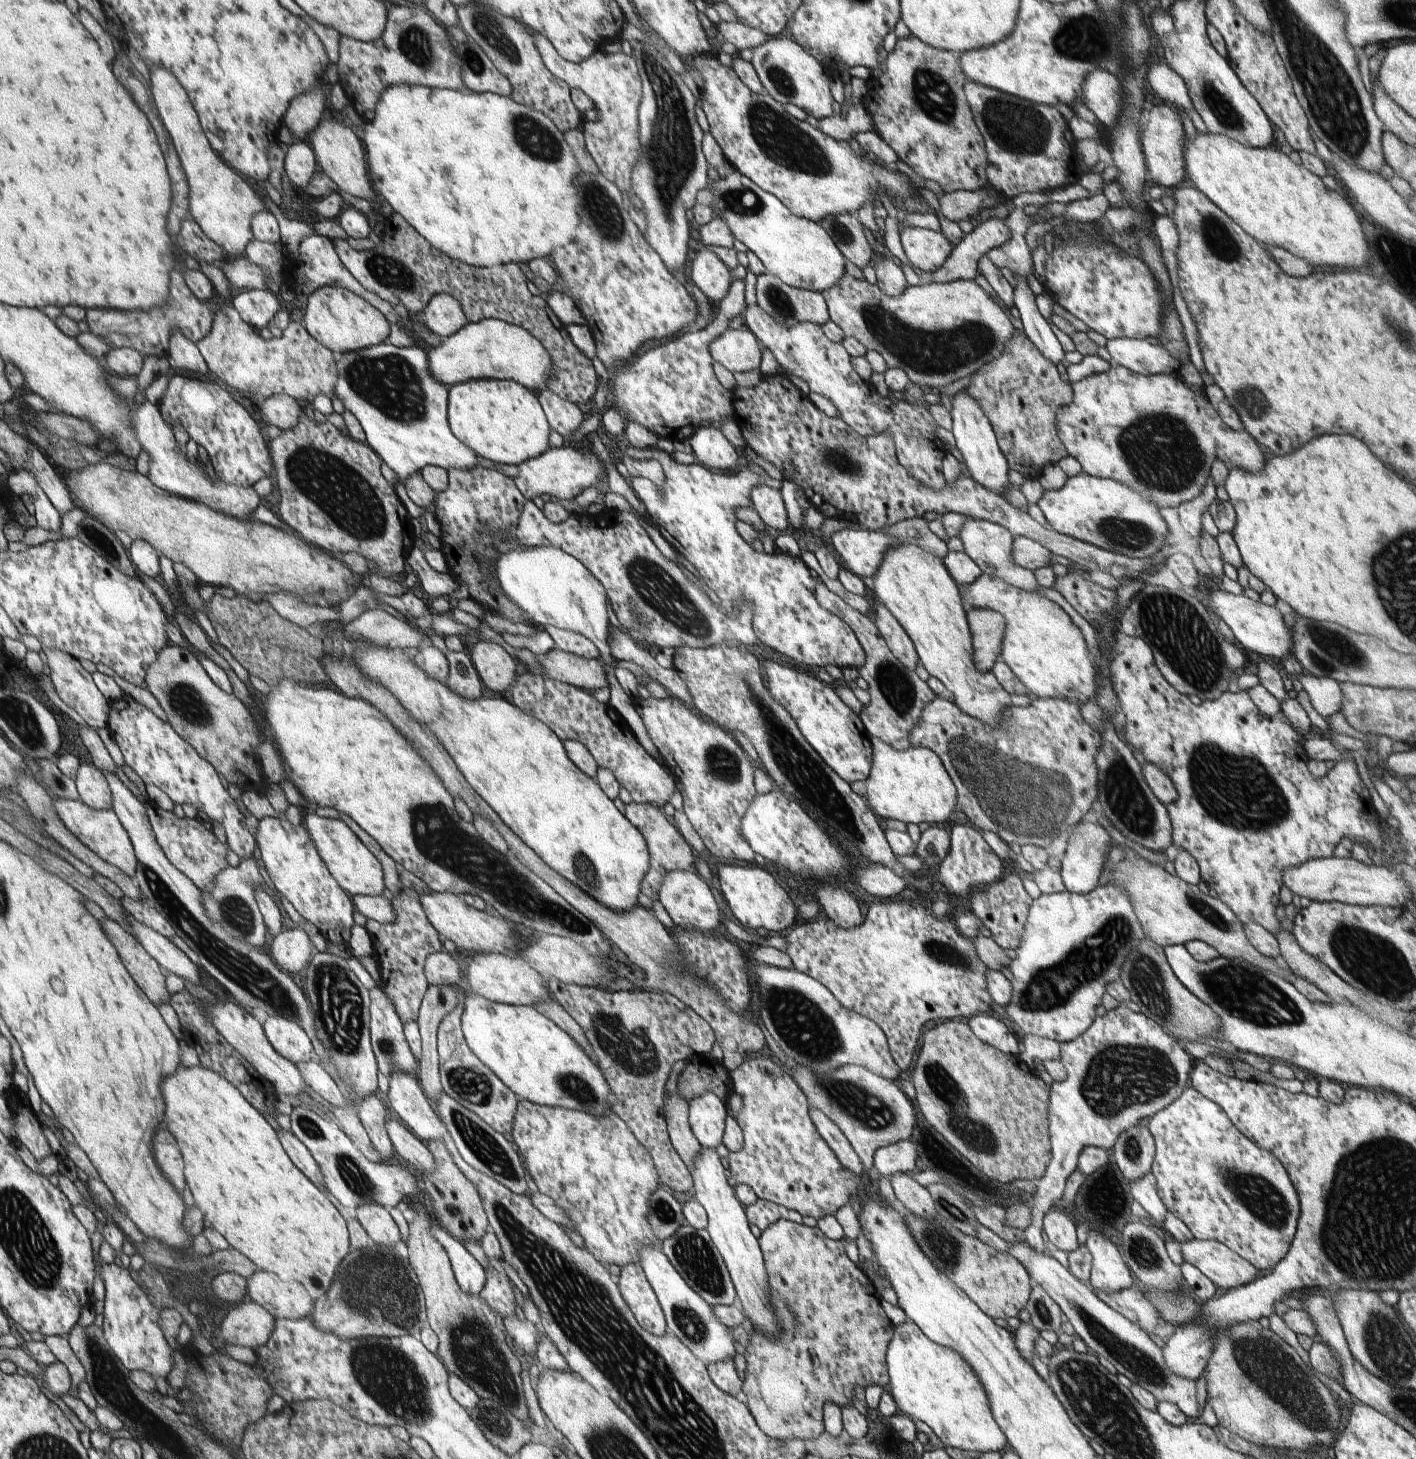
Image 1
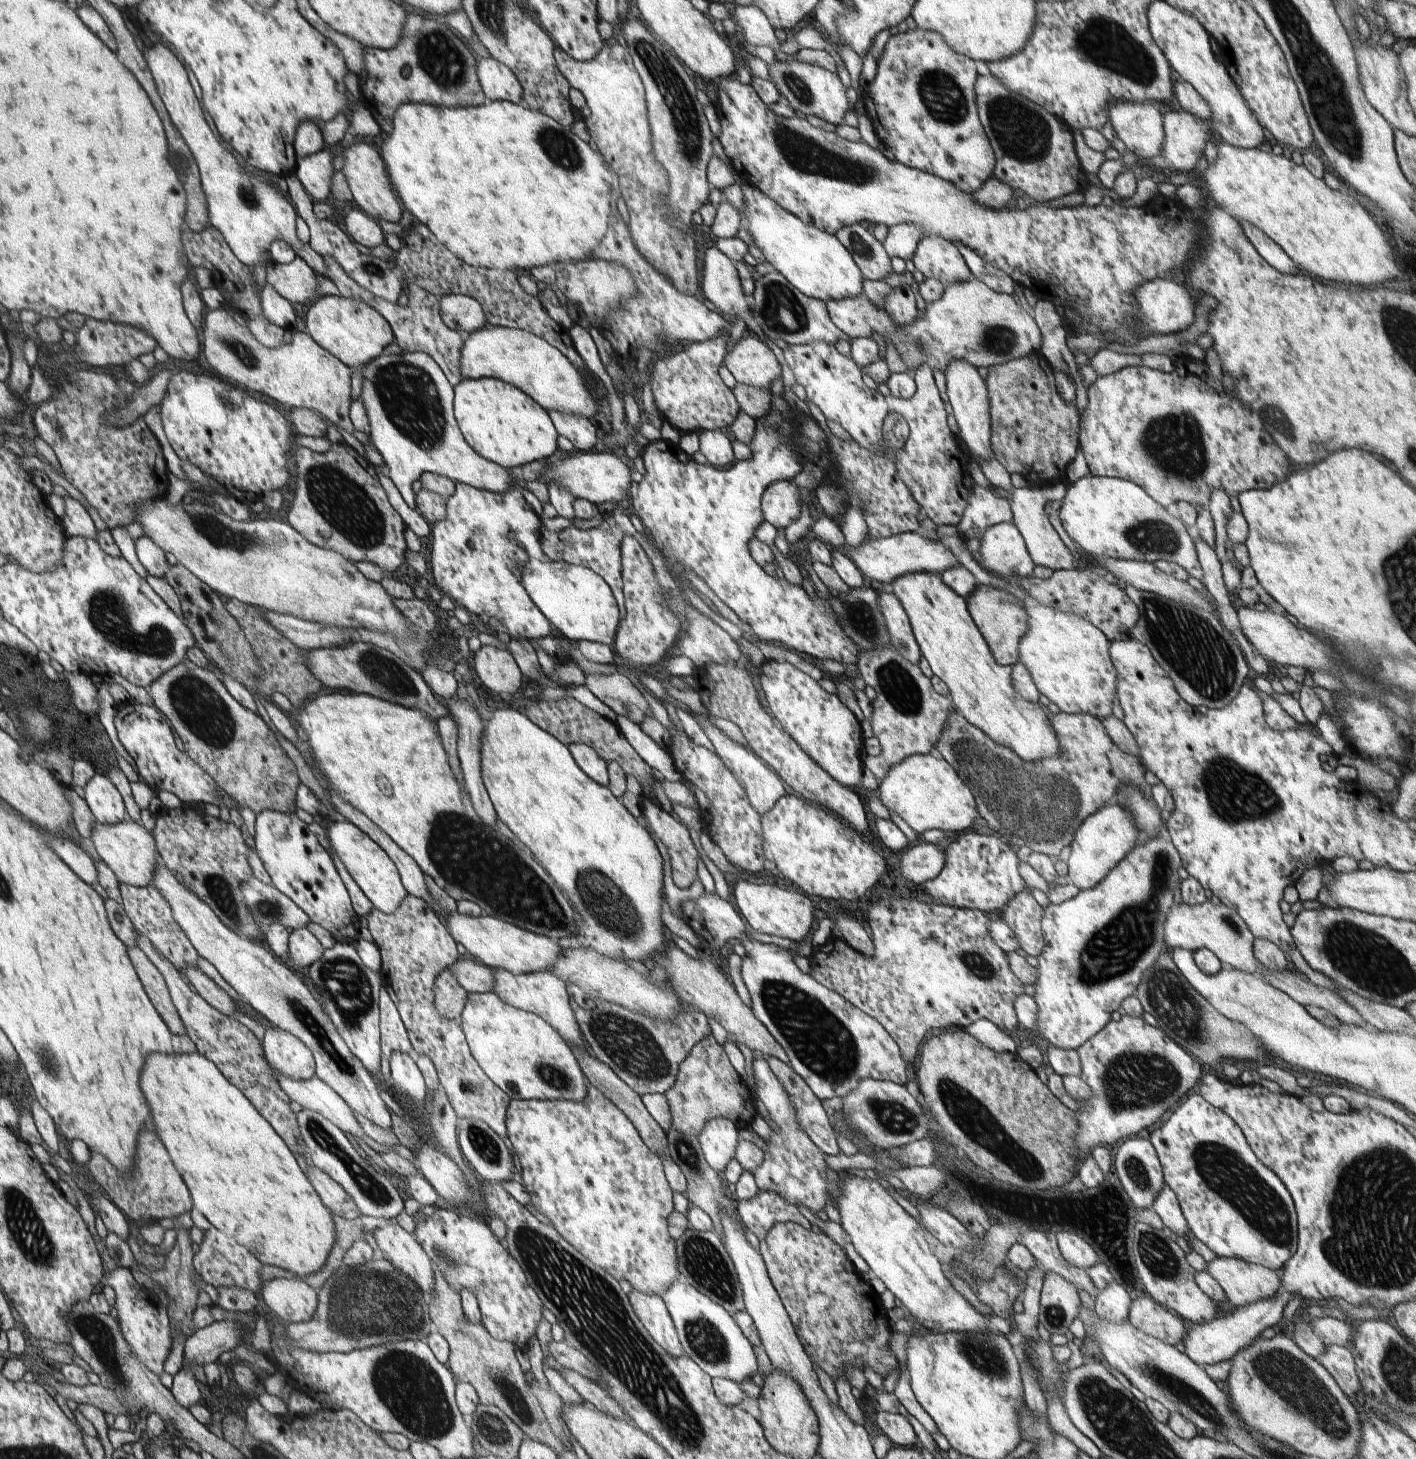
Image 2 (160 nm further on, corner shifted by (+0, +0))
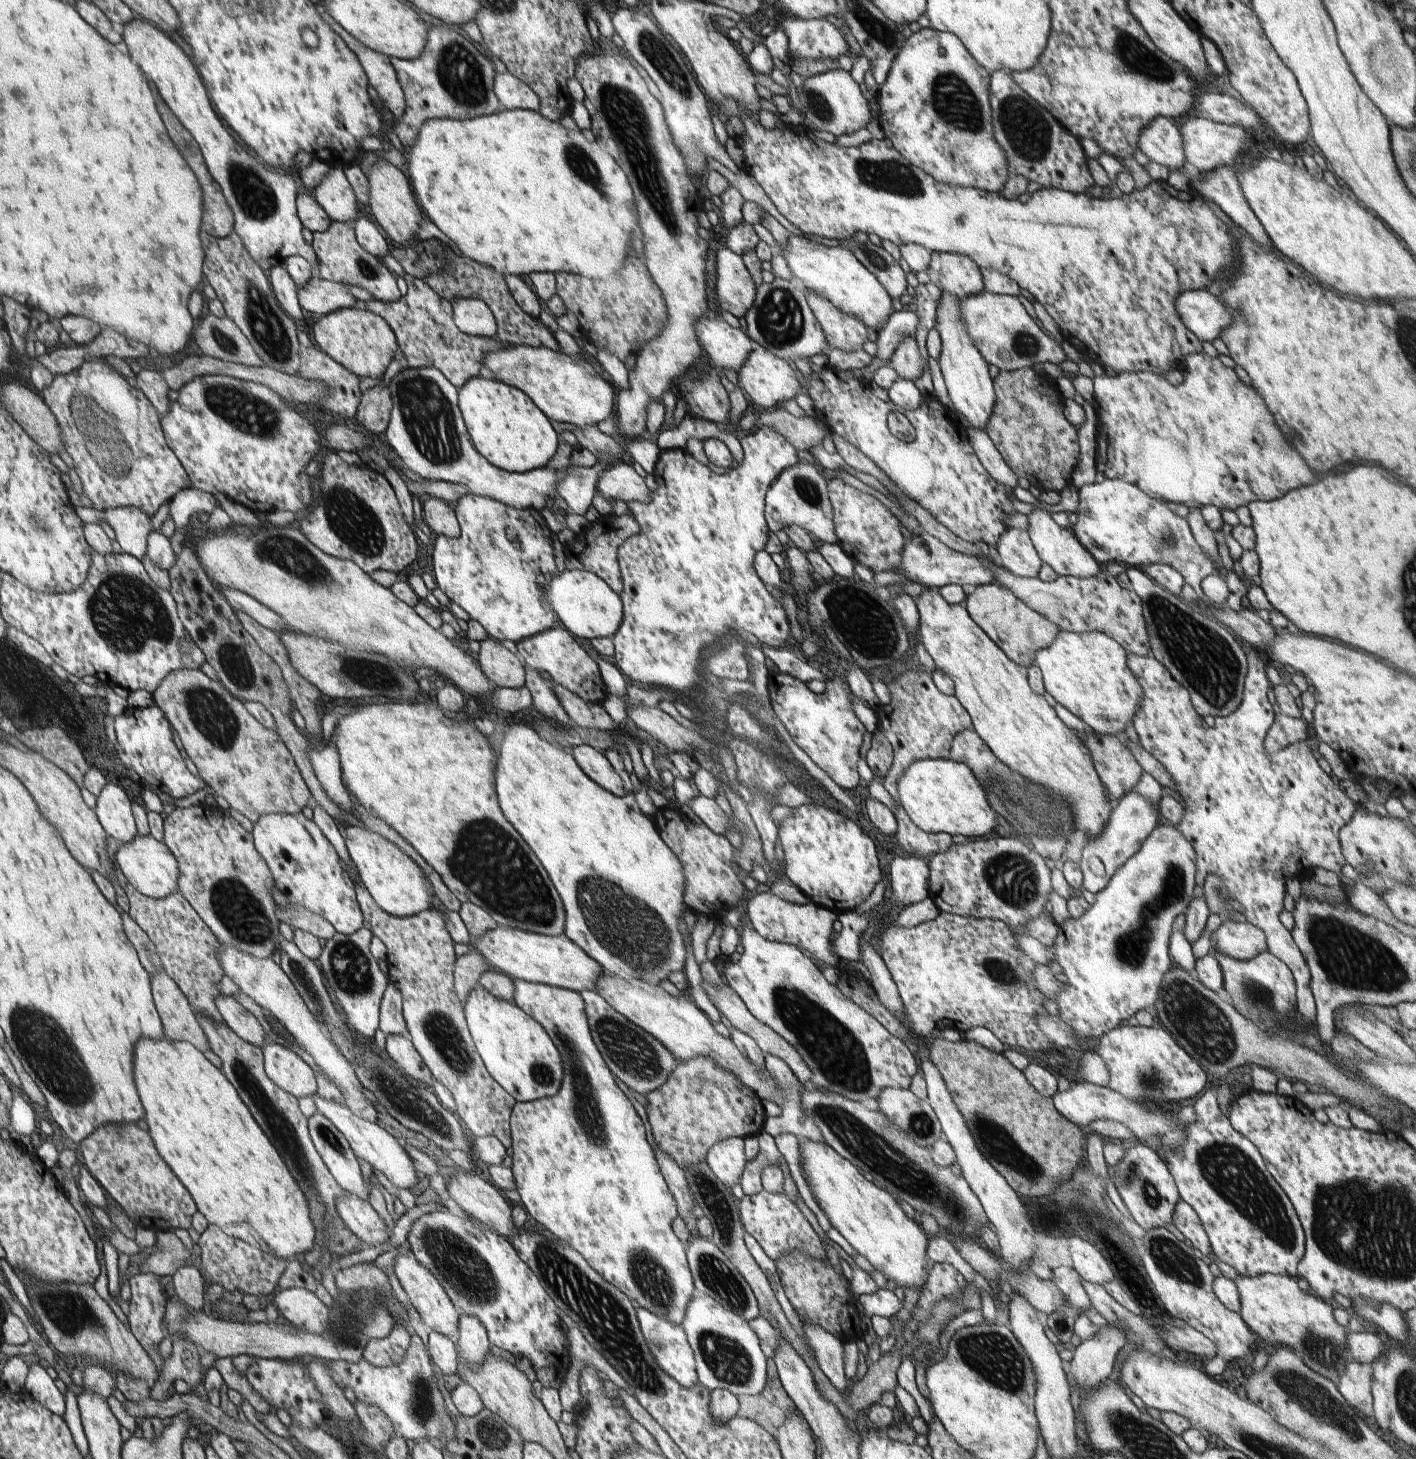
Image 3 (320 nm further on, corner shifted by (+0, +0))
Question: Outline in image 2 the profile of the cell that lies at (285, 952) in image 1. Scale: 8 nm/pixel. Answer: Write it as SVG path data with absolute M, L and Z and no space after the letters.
M302 927L289 934L288 965L296 972L314 964L324 954L325 949L310 930Z

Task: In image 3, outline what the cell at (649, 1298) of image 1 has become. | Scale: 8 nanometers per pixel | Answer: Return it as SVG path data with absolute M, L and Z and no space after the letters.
M637 1306L639 1325L642 1327L643 1335L651 1353L654 1355L656 1362L660 1364L661 1369L675 1379L680 1386L689 1388L699 1382L696 1372L696 1361L694 1351L689 1343L687 1334L680 1325L674 1325L673 1322L667 1321L665 1318L648 1312L645 1308Z

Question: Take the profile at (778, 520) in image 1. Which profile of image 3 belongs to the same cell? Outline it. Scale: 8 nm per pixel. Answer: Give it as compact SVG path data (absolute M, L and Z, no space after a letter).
M804 460L783 470L776 480L768 487L765 494L765 517L769 530L776 532L788 525L798 525L818 542L838 544L839 540L835 533L833 519L833 506L829 499L827 487L828 477L826 469L816 462L811 464Z

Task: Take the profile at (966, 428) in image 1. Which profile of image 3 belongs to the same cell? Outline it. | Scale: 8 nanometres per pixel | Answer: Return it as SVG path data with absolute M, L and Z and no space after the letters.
M942 291L936 311L936 330L940 334L942 346L938 364L943 374L949 396L955 410L961 412L971 424L970 427L984 429L996 402L993 379L988 373L988 362L980 354L969 335L961 313L961 298L948 291Z

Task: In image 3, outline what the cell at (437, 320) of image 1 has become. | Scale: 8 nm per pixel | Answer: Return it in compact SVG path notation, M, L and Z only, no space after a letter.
M465 297L453 305L453 318L461 331L475 337L494 337L497 322L490 307L480 299Z

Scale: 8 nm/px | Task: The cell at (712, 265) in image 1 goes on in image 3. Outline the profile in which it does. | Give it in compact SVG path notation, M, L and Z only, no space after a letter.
M728 248L717 253L717 300L720 310L727 310L740 318L752 308L756 298L757 286L744 264L743 258Z

